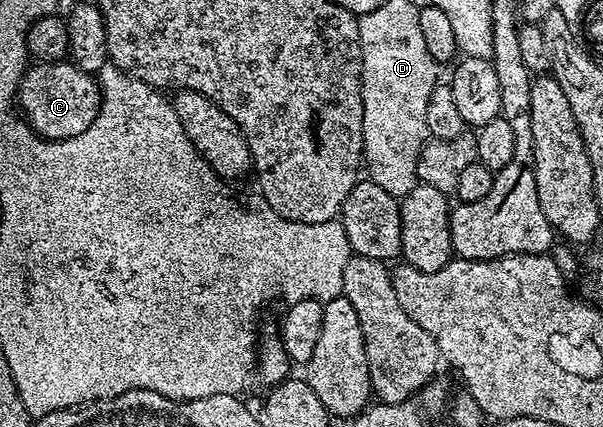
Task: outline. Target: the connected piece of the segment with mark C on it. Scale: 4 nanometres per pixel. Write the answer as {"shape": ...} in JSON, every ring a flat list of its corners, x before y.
{"shape":[[34,62,27,67,22,81,18,84,16,104,26,123,45,140,67,140,76,134,84,134,84,130,88,130,88,126,96,122,96,114,100,114,102,105,102,85,91,73,80,70,72,62]]}

